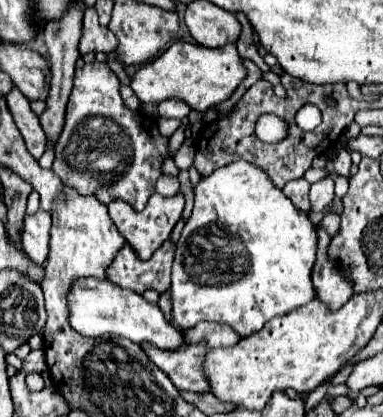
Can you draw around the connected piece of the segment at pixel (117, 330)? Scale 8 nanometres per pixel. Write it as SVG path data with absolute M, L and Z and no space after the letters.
M83 278L73 284L73 292L69 294L69 324L83 336L101 336L115 334L129 338L131 342L153 342L161 350L177 350L185 346L185 336L179 328L165 320L161 308L157 304L147 302L141 294L133 290L119 288L109 280Z

